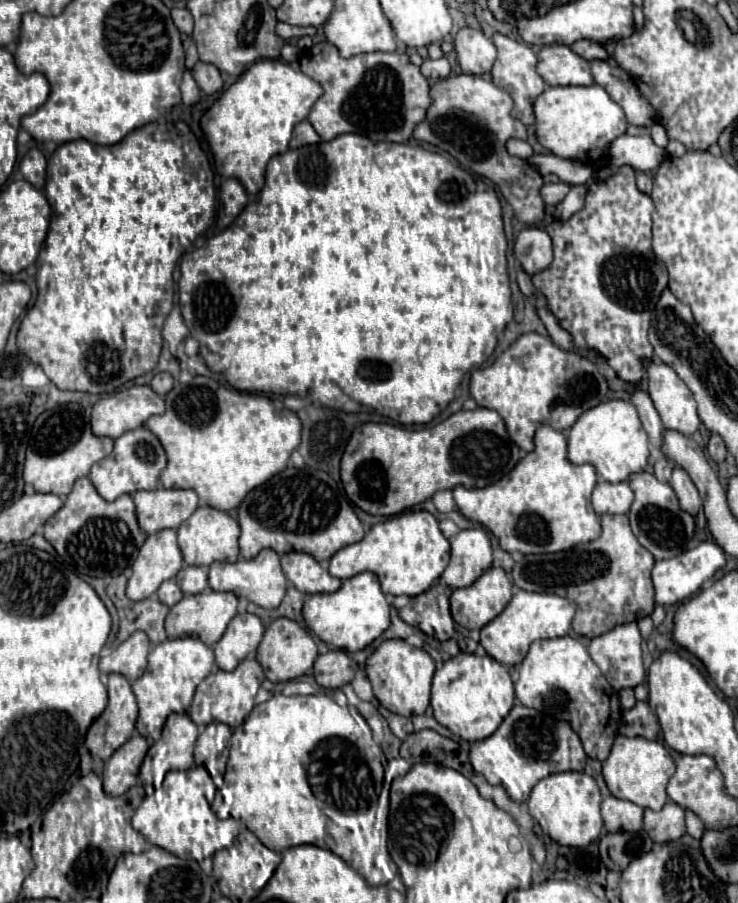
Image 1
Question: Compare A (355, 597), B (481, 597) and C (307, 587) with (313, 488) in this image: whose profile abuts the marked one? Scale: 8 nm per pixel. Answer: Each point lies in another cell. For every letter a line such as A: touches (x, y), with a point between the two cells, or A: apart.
A: apart
B: apart
C: touches (306, 553)

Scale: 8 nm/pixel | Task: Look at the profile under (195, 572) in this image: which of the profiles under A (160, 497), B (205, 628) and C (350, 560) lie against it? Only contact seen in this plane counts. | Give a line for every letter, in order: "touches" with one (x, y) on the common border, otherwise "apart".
A: apart
B: touches (196, 593)
C: apart

